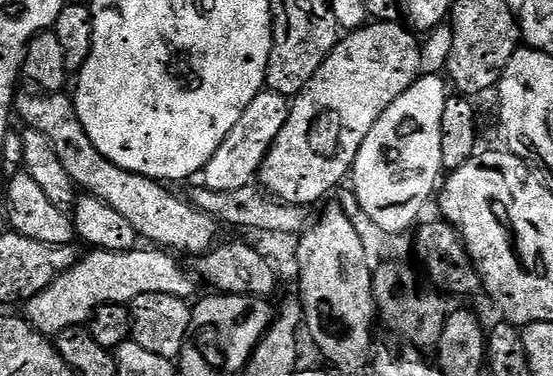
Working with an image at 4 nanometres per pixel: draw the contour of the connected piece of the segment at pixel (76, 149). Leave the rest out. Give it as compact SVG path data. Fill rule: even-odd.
M34 94L38 95L17 96L17 114L22 114L27 128L44 133L44 137L52 141L60 157L60 165L68 169L68 177L74 182L75 188L112 205L112 209L116 209L120 217L125 217L145 242L146 239L150 242L147 244L157 245L162 249L173 249L175 252L188 251L192 257L197 257L219 242L219 221L194 206L189 198L182 196L181 199L176 192L166 188L169 186L165 182L143 175L133 175L131 171L112 165L112 161L108 161L108 157L104 157L104 153L100 153L96 145L92 145L88 133L84 133L84 125L80 125L76 105L69 94Z

